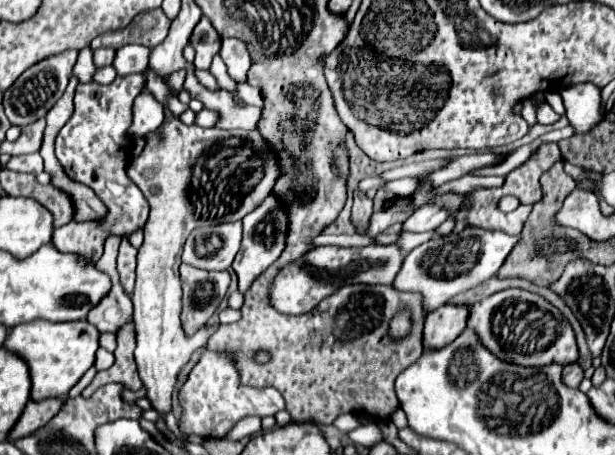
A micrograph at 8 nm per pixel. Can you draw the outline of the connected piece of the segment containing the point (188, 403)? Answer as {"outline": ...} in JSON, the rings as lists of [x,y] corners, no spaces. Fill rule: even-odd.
{"outline":[[[204,347],[200,361],[190,371],[186,383],[178,389],[178,401],[182,405],[182,417],[178,419],[178,427],[182,433],[200,435],[200,437],[224,437],[238,419],[246,415],[276,415],[286,407],[282,395],[270,389],[252,389],[238,381],[238,367],[230,357],[222,357],[218,351],[208,351]]]}

